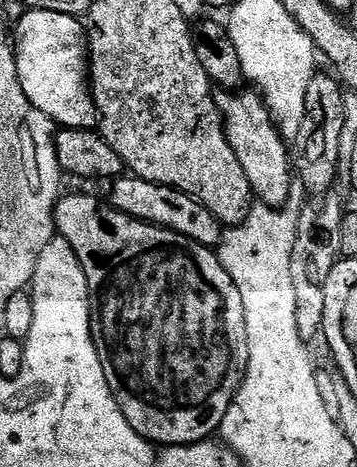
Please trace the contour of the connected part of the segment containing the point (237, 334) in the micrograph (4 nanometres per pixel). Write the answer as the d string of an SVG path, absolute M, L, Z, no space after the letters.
M66 195L58 200L54 209L54 226L57 234L72 245L76 257L86 274L90 286L92 311L96 316L90 320L90 328L94 334L94 344L98 346L98 356L104 365L104 377L108 377L108 385L124 413L128 417L128 425L140 433L149 443L167 447L186 447L189 443L201 443L209 440L210 435L219 430L226 420L228 409L236 397L243 380L247 378L250 358L248 357L248 333L244 321L244 301L240 297L240 289L233 277L226 272L217 254L211 248L200 245L168 227L158 227L154 223L142 223L139 219L124 214L113 205L101 207L94 195Z

